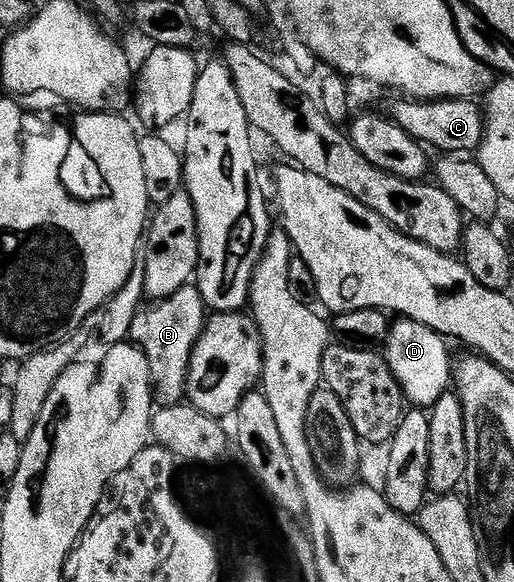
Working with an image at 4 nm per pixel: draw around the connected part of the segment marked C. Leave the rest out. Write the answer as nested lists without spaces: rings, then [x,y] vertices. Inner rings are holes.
[[[444,97],[437,101],[402,100],[389,110],[389,116],[397,123],[397,127],[401,127],[401,131],[405,131],[420,145],[430,147],[432,150],[433,148],[440,149],[439,153],[443,155],[471,155],[478,150],[480,142],[483,141],[485,115],[480,106],[479,109],[475,106],[474,100],[465,97]]]

